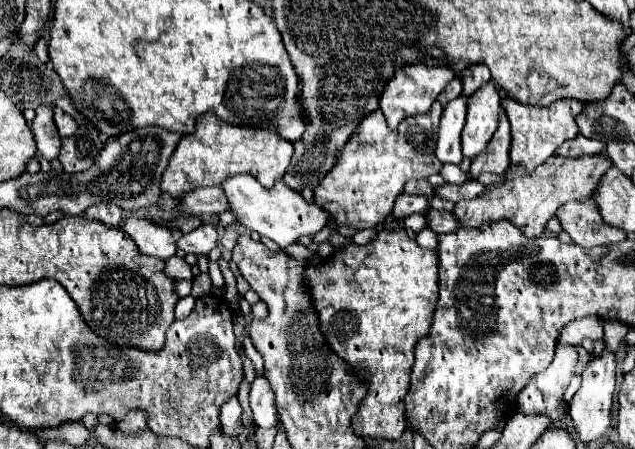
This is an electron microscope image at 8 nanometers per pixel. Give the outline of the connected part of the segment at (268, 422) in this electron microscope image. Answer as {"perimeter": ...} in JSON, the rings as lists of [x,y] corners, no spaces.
{"perimeter":[[[257,375],[251,383],[249,391],[249,403],[253,409],[255,425],[261,429],[269,429],[277,425],[277,411],[275,411],[275,395],[271,391],[271,385],[265,377]]]}

